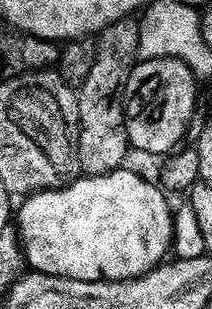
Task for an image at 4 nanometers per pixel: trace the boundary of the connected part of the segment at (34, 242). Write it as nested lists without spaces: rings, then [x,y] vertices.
[[[129,170],[81,177],[60,190],[28,196],[22,202],[25,204],[21,207],[21,227],[19,226],[19,238],[25,249],[28,266],[45,275],[67,277],[71,281],[138,279],[148,271],[160,267],[174,246],[174,212],[171,207],[169,211],[169,203],[165,200],[166,192],[160,186],[157,188],[143,176]]]

